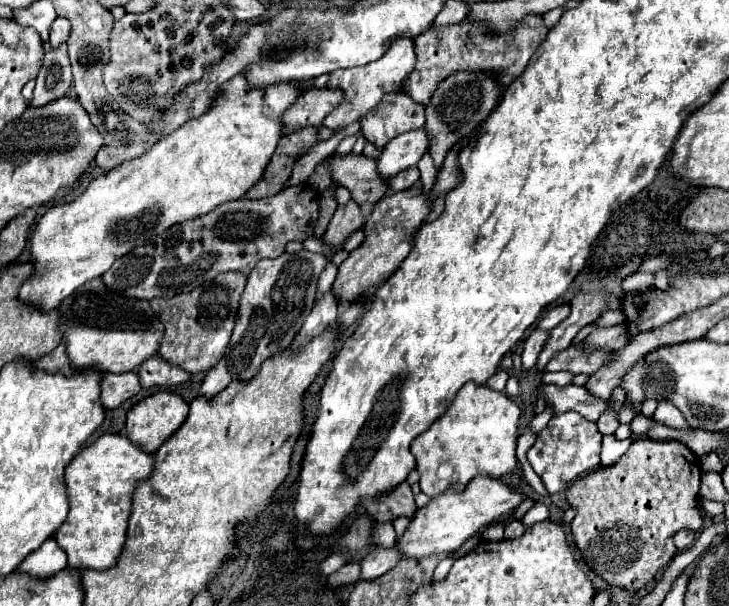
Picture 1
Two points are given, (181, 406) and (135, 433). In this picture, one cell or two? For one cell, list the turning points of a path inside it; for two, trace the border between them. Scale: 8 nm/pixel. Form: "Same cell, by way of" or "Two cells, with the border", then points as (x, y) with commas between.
Same cell, by way of (170, 426)

